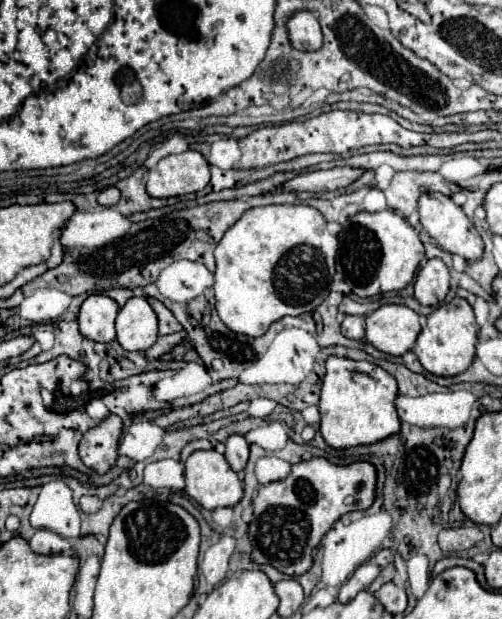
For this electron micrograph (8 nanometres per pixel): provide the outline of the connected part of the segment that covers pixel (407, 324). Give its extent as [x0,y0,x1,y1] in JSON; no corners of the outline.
[366,304,420,356]

